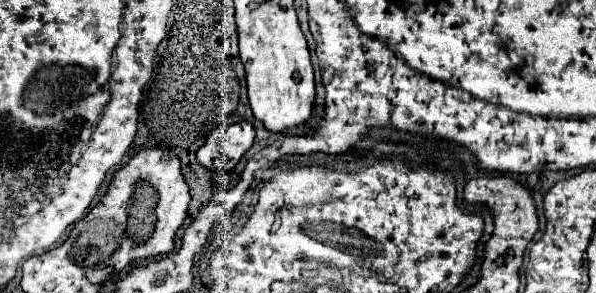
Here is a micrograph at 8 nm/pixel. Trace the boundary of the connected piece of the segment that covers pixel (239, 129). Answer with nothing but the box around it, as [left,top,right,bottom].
[197,121,255,171]

